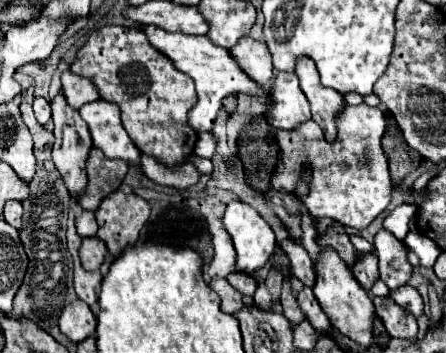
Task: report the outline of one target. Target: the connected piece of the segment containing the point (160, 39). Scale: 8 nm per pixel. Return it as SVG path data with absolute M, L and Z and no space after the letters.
M148 26L146 36L150 38L152 46L158 48L162 54L170 56L170 60L174 62L174 66L182 72L186 72L194 82L196 82L196 92L198 92L198 104L190 110L190 126L196 132L206 132L210 130L210 126L214 124L214 118L218 114L218 100L236 94L236 92L246 92L250 98L258 100L260 104L264 104L266 108L266 96L270 96L268 92L264 92L254 80L250 80L250 76L246 76L246 72L242 72L240 64L236 64L236 60L230 56L230 52L226 48L220 48L216 44L210 42L208 36L182 36L182 34L170 34L162 28L156 26Z

